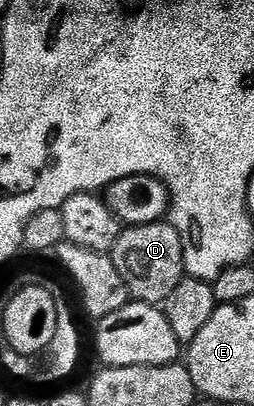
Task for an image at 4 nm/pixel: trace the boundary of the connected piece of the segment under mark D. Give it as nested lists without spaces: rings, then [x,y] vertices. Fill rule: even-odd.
[[[165,220],[123,228],[108,255],[116,263],[116,271],[120,271],[120,279],[124,279],[131,298],[149,305],[161,306],[165,303],[176,283],[180,283],[188,273],[184,263],[182,234]]]

